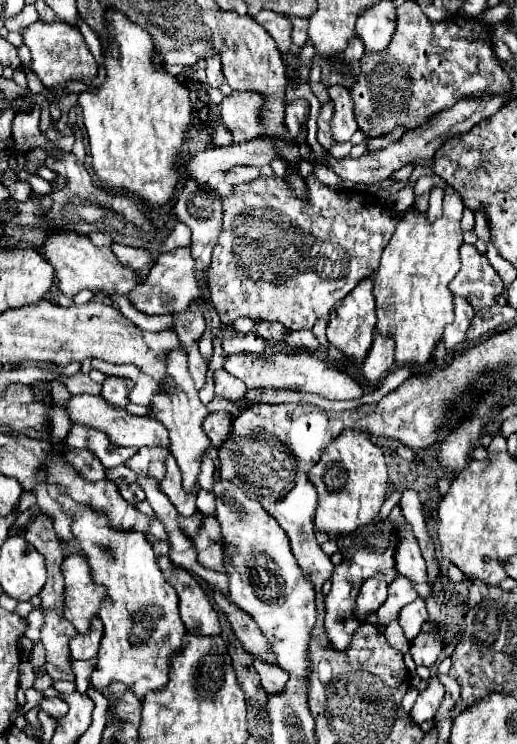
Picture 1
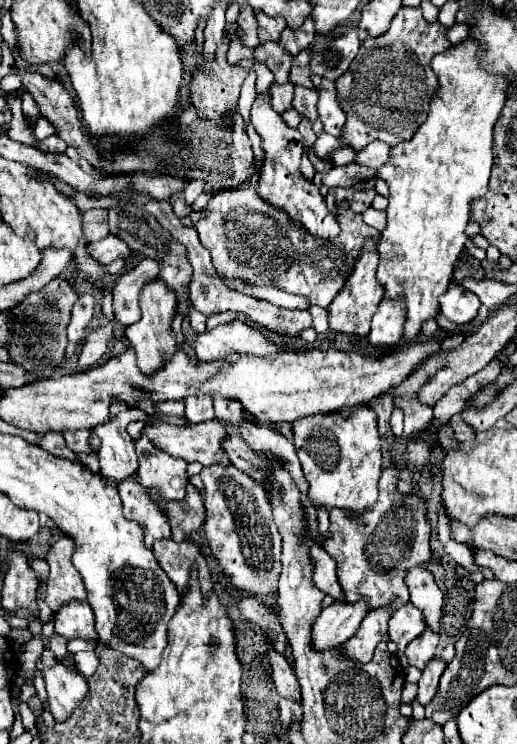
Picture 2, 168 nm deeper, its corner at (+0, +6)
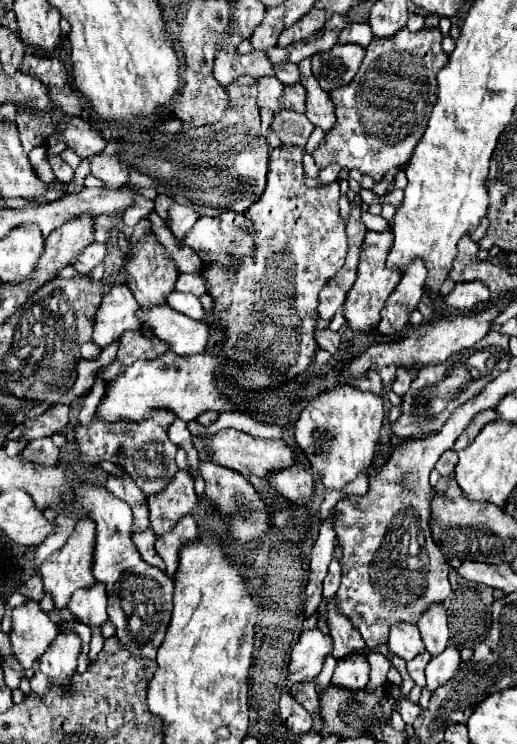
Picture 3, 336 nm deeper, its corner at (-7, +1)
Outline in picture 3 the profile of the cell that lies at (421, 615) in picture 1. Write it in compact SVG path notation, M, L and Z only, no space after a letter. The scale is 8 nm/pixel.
M409 623L393 625L387 645L389 645L391 653L399 655L405 661L409 661L409 659L413 659L425 651L417 625L409 625Z

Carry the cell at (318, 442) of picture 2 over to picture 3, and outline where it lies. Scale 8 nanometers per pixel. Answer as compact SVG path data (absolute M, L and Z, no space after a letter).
M337 385L305 405L295 421L295 441L321 475L323 485L341 491L359 473L371 469L383 417L383 397L371 391L359 391L351 385Z

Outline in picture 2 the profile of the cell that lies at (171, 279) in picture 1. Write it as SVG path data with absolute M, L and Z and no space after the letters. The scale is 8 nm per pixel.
M154 258L140 260L132 270L122 274L122 278L114 284L114 318L116 322L130 326L140 318L140 292L142 288L156 280L160 274L160 262Z

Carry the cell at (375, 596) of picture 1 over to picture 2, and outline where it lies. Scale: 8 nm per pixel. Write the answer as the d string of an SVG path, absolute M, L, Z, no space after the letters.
M362 598L356 604L350 602L334 602L332 606L324 608L320 618L316 618L312 626L312 638L316 650L326 650L338 646L352 638L360 628L364 616L368 614L368 600Z

